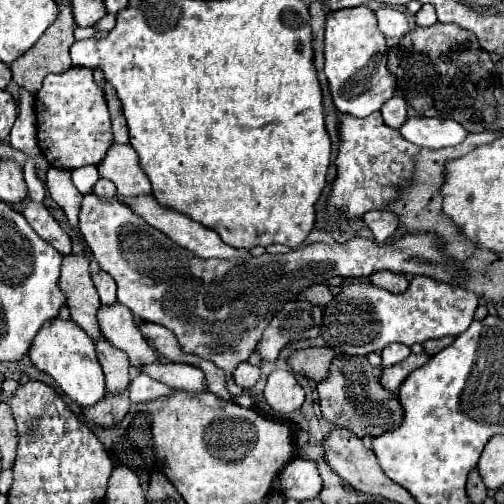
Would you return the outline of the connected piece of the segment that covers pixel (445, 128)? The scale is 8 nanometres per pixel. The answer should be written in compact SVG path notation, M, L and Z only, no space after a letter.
M410 117L400 125L398 133L406 141L428 149L454 147L460 145L466 137L466 129L456 121L432 117Z

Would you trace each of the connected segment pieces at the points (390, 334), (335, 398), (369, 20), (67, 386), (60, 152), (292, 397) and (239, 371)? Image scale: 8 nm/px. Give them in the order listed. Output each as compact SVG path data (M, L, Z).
M414 277L406 293L394 295L372 283L350 283L324 307L322 337L328 347L346 355L370 355L390 343L424 343L446 335L464 333L478 307L478 297L462 287L438 283L430 277Z
M338 355L330 365L328 379L318 383L322 417L336 427L352 431L358 437L378 437L386 431L396 429L404 419L402 405L396 393L390 393L380 385L380 377L382 367L372 367L366 357Z
M352 7L332 11L326 19L324 39L324 73L328 77L334 105L340 113L354 117L368 117L378 111L396 89L396 77L388 71L388 47L386 37L376 25L376 17L368 7Z
M58 317L48 321L34 337L34 343L32 343L28 355L30 355L32 363L40 371L48 373L58 383L58 387L82 409L96 405L106 395L104 373L96 359L94 341L74 321L62 321Z
M72 67L62 75L46 75L36 93L38 145L46 161L56 169L76 169L98 165L112 145L112 123L104 91L96 85L92 69Z
M274 371L264 389L266 403L278 413L292 413L304 403L304 389L290 371Z
M248 361L240 363L240 365L236 367L236 371L234 371L234 381L236 381L236 385L242 387L242 389L254 387L258 379L260 379L260 367L250 365Z

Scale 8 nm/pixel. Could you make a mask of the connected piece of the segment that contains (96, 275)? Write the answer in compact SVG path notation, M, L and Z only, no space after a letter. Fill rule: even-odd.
M90 257L90 273L92 273L92 279L96 283L96 289L98 289L102 305L114 305L116 303L116 285L114 285L114 279L106 271L100 269L98 261L94 261L94 257Z

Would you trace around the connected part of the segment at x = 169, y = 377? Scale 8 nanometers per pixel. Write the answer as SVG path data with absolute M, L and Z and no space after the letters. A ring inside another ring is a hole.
M152 363L146 367L140 367L142 373L162 381L164 385L170 385L176 391L188 391L192 395L200 395L206 389L204 373L200 367L186 365L186 363Z

